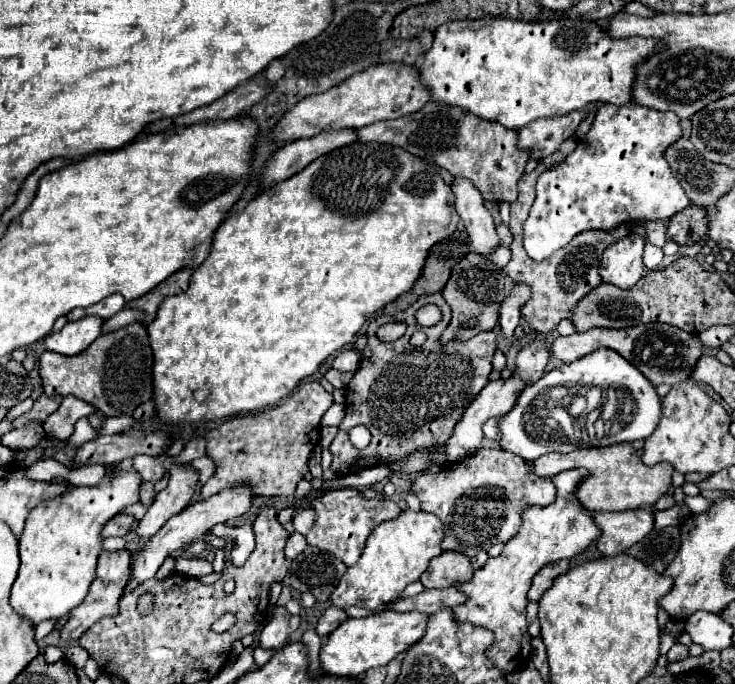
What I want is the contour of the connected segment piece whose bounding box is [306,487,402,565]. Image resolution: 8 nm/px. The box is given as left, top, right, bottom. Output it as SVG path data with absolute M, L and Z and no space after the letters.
M334 489L328 491L322 497L316 497L310 501L310 505L316 509L316 523L314 529L306 535L308 545L314 545L322 551L330 551L346 565L354 565L364 549L364 543L372 531L374 525L396 519L402 509L394 501L376 501L376 499L364 499L358 489Z

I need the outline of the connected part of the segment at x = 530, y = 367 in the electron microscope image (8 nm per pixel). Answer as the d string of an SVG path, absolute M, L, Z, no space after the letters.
M544 343L526 345L516 357L516 373L522 377L524 387L534 385L544 375L544 367L548 363L550 351Z

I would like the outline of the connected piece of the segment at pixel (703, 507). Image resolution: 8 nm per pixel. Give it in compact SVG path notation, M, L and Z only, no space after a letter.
M702 495L686 497L686 505L688 505L688 509L690 509L692 513L706 513L714 503L716 503L716 501L706 499L706 497L702 497Z

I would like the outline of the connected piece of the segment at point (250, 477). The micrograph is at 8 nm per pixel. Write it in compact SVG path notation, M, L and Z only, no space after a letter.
M308 381L300 385L284 403L276 405L274 409L264 409L262 413L252 413L244 417L234 417L224 421L218 429L212 429L206 435L206 455L216 463L216 473L203 485L201 495L208 499L216 493L220 493L226 487L246 487L252 491L254 497L292 497L296 491L296 485L304 475L308 473L308 459L314 451L312 431L316 429L316 445L320 441L320 419L322 415L332 407L334 399L332 393L324 391L318 381Z

